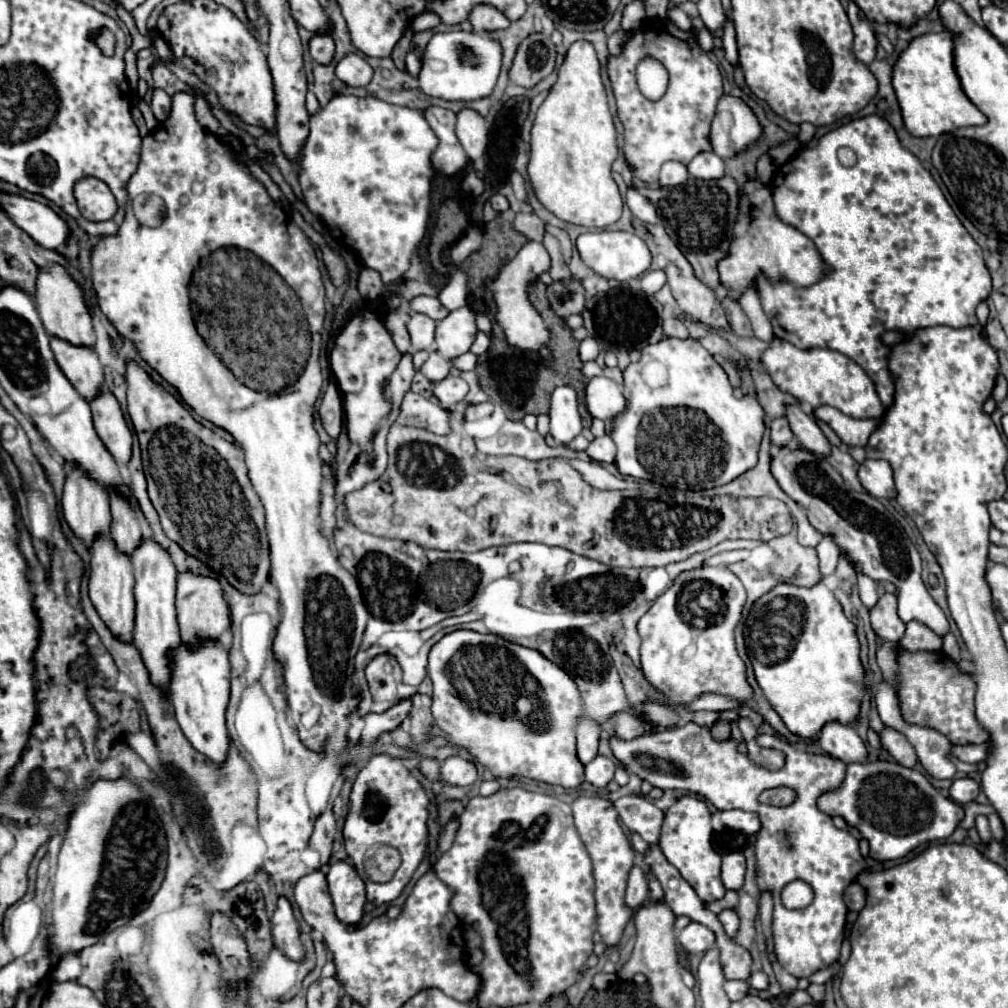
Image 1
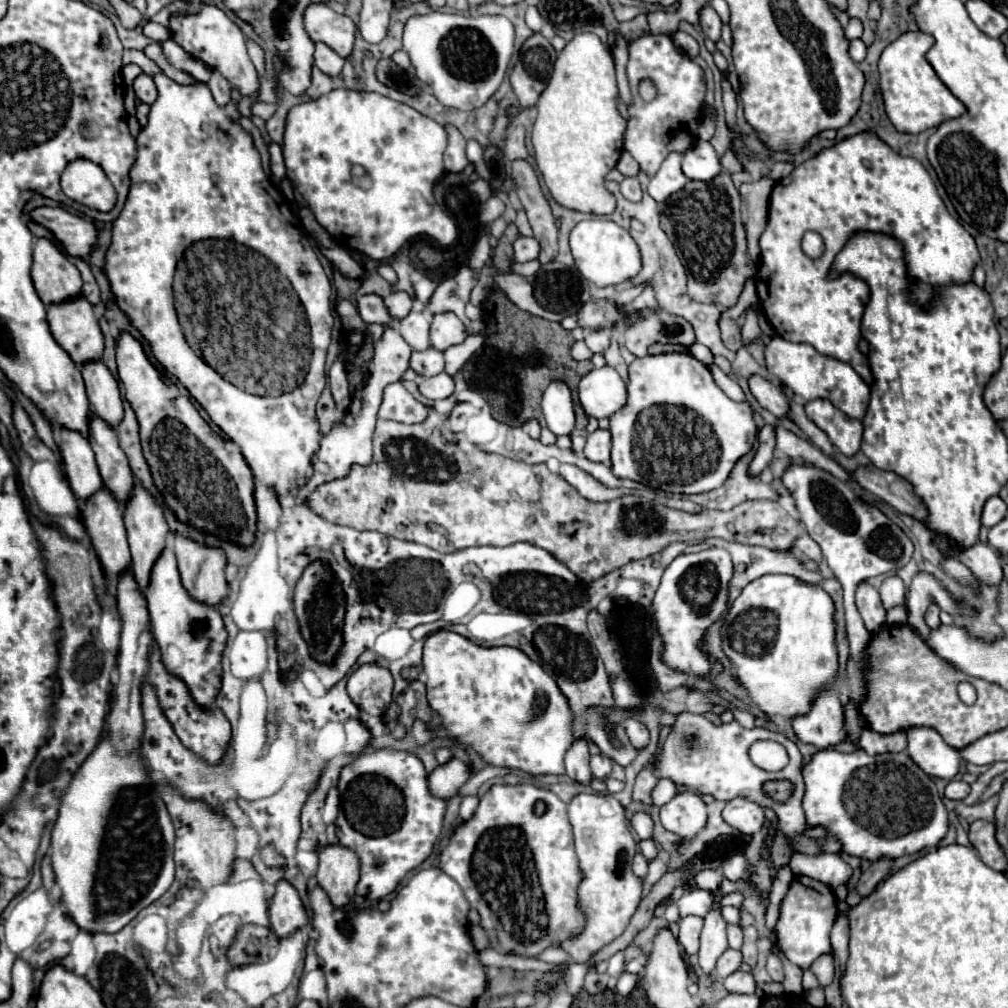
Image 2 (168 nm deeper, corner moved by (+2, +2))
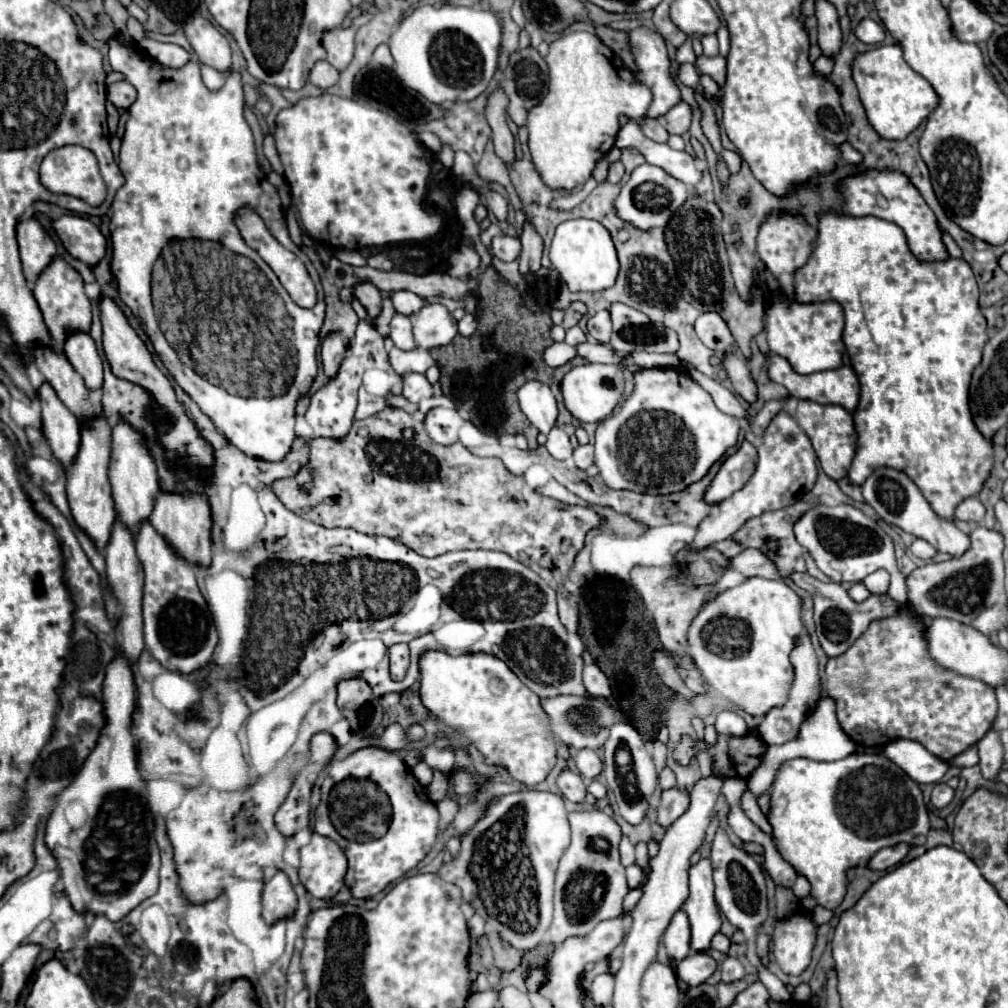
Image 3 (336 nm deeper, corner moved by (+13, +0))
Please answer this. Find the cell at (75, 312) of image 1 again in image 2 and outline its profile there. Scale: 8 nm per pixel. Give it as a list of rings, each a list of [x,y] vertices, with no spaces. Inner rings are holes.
[[[35,239],[31,277],[43,303],[61,303],[81,293],[77,267],[49,239]]]

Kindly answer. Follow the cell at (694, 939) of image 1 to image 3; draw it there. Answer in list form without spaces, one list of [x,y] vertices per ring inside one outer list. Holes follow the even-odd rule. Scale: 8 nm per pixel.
[[[676,911],[662,941],[666,945],[670,959],[674,959],[676,963],[680,963],[682,959],[688,957],[688,953],[690,953],[690,927],[688,927],[688,915],[684,915],[684,911]]]

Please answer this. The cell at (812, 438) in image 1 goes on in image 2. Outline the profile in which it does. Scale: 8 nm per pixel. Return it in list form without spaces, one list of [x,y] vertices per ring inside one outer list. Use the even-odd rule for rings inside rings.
[[[751,375],[749,377],[749,389],[751,389],[751,395],[759,401],[761,407],[765,407],[767,411],[771,411],[777,417],[787,415],[787,409],[789,409],[787,397],[783,395],[783,391],[775,383],[767,381],[761,375]]]

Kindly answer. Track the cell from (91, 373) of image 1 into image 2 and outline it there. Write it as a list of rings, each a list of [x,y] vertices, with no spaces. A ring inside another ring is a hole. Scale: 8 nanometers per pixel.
[[[83,293],[79,297],[71,297],[67,301],[49,305],[47,307],[47,321],[49,321],[49,327],[51,327],[55,341],[71,355],[73,361],[83,363],[83,361],[91,361],[91,359],[101,357],[105,337],[103,337],[103,331],[99,327],[99,321],[95,319],[93,305],[87,301],[87,297]]]

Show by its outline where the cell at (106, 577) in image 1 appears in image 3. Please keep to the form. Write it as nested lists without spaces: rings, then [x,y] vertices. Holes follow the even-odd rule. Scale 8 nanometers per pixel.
[[[98,415],[92,423],[88,423],[82,429],[80,451],[76,455],[76,461],[70,465],[66,473],[68,475],[66,493],[68,493],[72,517],[76,525],[92,539],[98,551],[104,551],[104,547],[108,545],[108,539],[112,535],[112,527],[116,521],[114,501],[112,501],[110,483],[108,483],[108,459],[110,459],[110,425],[102,415]]]

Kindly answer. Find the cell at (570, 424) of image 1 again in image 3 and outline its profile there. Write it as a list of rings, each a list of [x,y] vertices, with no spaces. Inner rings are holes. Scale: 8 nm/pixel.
[[[540,381],[526,383],[518,391],[518,403],[522,413],[530,419],[530,423],[544,435],[550,433],[550,429],[556,425],[558,419],[558,407],[554,393],[548,385]]]

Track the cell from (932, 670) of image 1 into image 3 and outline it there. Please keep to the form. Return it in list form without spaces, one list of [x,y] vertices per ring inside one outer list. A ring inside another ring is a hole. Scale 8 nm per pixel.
[[[908,607],[904,609],[904,615],[870,623],[868,631],[864,631],[864,635],[860,635],[844,655],[830,659],[826,665],[826,689],[828,695],[836,699],[838,721],[854,743],[864,747],[884,747],[900,737],[914,739],[944,761],[950,761],[970,745],[978,743],[992,729],[998,711],[998,699],[992,687],[956,675],[932,661],[924,643],[920,617]]]

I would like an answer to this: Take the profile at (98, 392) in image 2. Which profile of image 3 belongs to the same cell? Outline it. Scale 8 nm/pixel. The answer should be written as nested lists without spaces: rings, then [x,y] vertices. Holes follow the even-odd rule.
[[[72,333],[64,343],[64,355],[72,363],[74,371],[84,379],[88,391],[100,391],[104,385],[102,359],[96,345],[86,333]]]

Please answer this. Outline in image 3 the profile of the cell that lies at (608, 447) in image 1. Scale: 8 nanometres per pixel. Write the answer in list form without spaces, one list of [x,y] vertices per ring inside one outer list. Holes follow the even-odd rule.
[[[580,445],[578,449],[574,449],[574,461],[576,467],[580,469],[588,469],[594,463],[594,445]]]

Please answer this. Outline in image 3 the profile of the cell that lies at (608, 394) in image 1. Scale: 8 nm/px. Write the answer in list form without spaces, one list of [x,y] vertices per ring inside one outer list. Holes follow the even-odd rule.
[[[586,363],[586,365],[574,367],[562,379],[560,387],[562,387],[566,409],[574,415],[574,419],[578,419],[580,423],[600,423],[620,403],[622,393],[624,393],[624,377],[622,377],[622,371],[616,365]]]

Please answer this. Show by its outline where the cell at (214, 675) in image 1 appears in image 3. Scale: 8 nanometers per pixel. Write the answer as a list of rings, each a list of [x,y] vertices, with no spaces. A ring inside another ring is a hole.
[[[144,523],[140,527],[140,533],[136,537],[136,553],[144,569],[142,611],[146,649],[170,671],[184,675],[196,673],[208,665],[218,643],[218,635],[208,605],[196,585],[194,567],[186,559],[180,559],[150,523]]]

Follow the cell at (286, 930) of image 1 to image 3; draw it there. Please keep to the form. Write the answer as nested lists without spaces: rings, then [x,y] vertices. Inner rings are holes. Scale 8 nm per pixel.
[[[278,871],[270,881],[264,883],[262,893],[262,917],[266,923],[276,923],[280,919],[290,919],[296,913],[296,893],[288,877]]]

